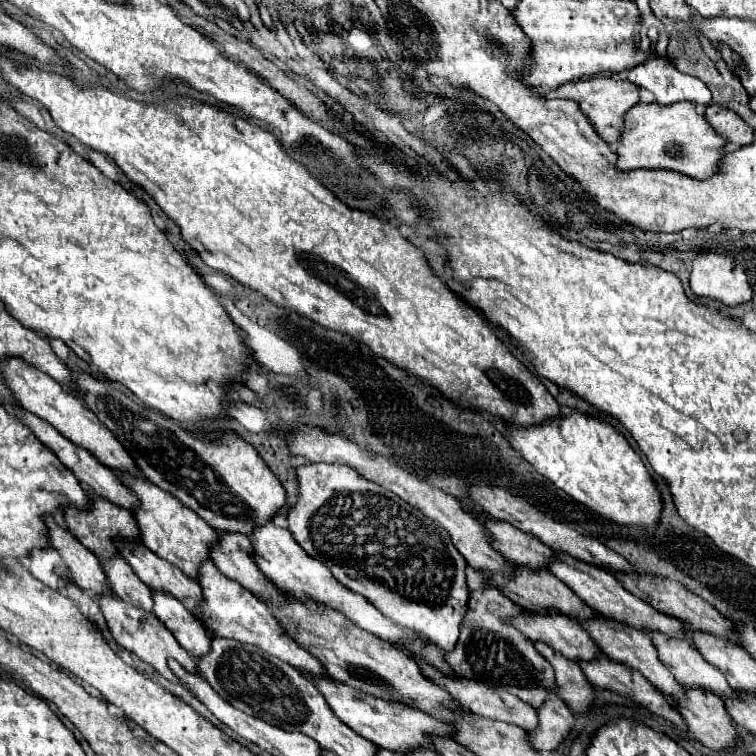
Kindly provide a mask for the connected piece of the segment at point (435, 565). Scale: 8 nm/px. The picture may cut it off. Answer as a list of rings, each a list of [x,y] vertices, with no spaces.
[[[307,464],[307,466],[299,466],[297,468],[297,476],[299,476],[299,502],[295,508],[289,510],[289,516],[287,516],[287,522],[289,522],[289,530],[293,534],[293,538],[299,542],[299,546],[313,558],[321,560],[325,566],[339,566],[341,572],[333,572],[333,576],[343,584],[347,586],[349,590],[365,596],[373,606],[377,606],[385,616],[389,616],[393,622],[405,626],[405,628],[411,628],[411,630],[417,630],[419,634],[427,636],[431,642],[435,642],[439,648],[443,648],[445,652],[451,652],[457,644],[457,638],[459,638],[459,626],[461,626],[461,620],[465,618],[465,612],[467,612],[467,600],[469,600],[469,588],[467,588],[467,582],[465,582],[465,568],[467,568],[467,562],[465,558],[459,554],[459,550],[453,546],[449,534],[433,524],[433,520],[429,520],[423,512],[419,512],[417,508],[411,508],[411,504],[407,504],[405,500],[401,500],[397,494],[393,494],[391,490],[387,488],[381,488],[379,484],[375,482],[369,482],[365,480],[363,476],[359,476],[353,468],[349,466],[343,466],[343,464]]]

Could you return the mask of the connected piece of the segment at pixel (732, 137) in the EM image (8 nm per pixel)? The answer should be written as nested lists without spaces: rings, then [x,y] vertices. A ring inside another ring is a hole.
[[[709,104],[705,110],[705,120],[713,126],[713,130],[719,136],[725,136],[727,140],[727,148],[729,146],[747,146],[753,142],[753,128],[749,128],[735,112],[725,110],[721,106]]]

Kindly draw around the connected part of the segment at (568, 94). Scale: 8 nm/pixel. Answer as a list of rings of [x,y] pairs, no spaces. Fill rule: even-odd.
[[[587,78],[587,80],[577,80],[577,82],[567,82],[559,86],[557,90],[547,90],[541,94],[543,98],[567,98],[579,104],[581,112],[589,118],[601,140],[607,144],[615,144],[619,140],[619,134],[623,130],[623,114],[639,102],[639,92],[637,86],[627,82],[627,80],[615,80],[615,78]]]

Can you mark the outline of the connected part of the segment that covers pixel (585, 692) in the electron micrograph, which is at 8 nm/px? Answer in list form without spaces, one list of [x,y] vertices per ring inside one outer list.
[[[535,642],[535,646],[555,668],[557,686],[559,686],[557,692],[565,700],[565,704],[571,706],[573,712],[587,712],[595,704],[595,696],[593,696],[593,686],[589,684],[587,676],[583,676],[581,672],[581,666],[565,658],[561,652],[555,652],[547,644]]]

